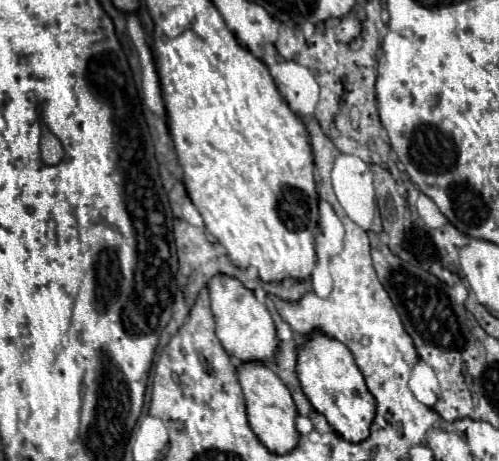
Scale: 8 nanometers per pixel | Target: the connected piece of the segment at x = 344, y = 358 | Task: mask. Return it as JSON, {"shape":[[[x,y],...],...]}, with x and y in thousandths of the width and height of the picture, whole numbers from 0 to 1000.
{"shape":[[[627,716],[595,755],[595,816],[623,881],[655,907],[679,946],[699,959],[723,959],[731,946],[739,946],[752,868],[739,855],[731,824],[707,781],[707,768],[691,746],[655,729],[647,716]]]}

